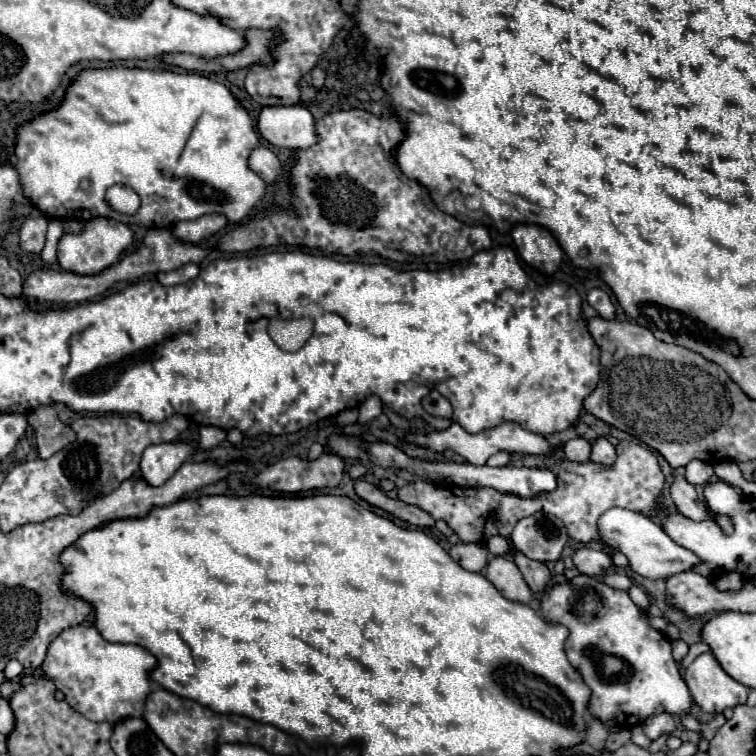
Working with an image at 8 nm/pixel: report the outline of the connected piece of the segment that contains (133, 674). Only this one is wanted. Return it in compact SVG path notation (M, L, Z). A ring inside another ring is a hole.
M75 626L61 632L49 646L47 658L41 666L43 674L51 678L65 694L65 700L93 722L115 724L123 718L137 718L143 714L145 700L151 694L151 672L157 660L141 646L107 642L97 628Z

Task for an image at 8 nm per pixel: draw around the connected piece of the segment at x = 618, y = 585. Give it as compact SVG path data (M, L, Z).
M615 572L615 574L605 574L603 578L601 578L601 582L603 584L607 584L607 586L611 586L611 588L615 588L615 590L629 590L631 588L631 580L625 576L625 574L621 574L621 572Z

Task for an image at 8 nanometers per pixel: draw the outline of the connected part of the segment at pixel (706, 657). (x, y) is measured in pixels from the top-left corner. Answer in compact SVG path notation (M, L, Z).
M711 652L701 654L685 670L685 682L693 700L709 714L721 714L747 702L749 688L733 680L713 658Z

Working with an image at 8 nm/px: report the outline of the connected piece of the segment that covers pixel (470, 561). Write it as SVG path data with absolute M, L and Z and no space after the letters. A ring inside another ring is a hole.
M459 542L449 550L451 558L469 572L481 572L487 564L487 548L483 544Z

